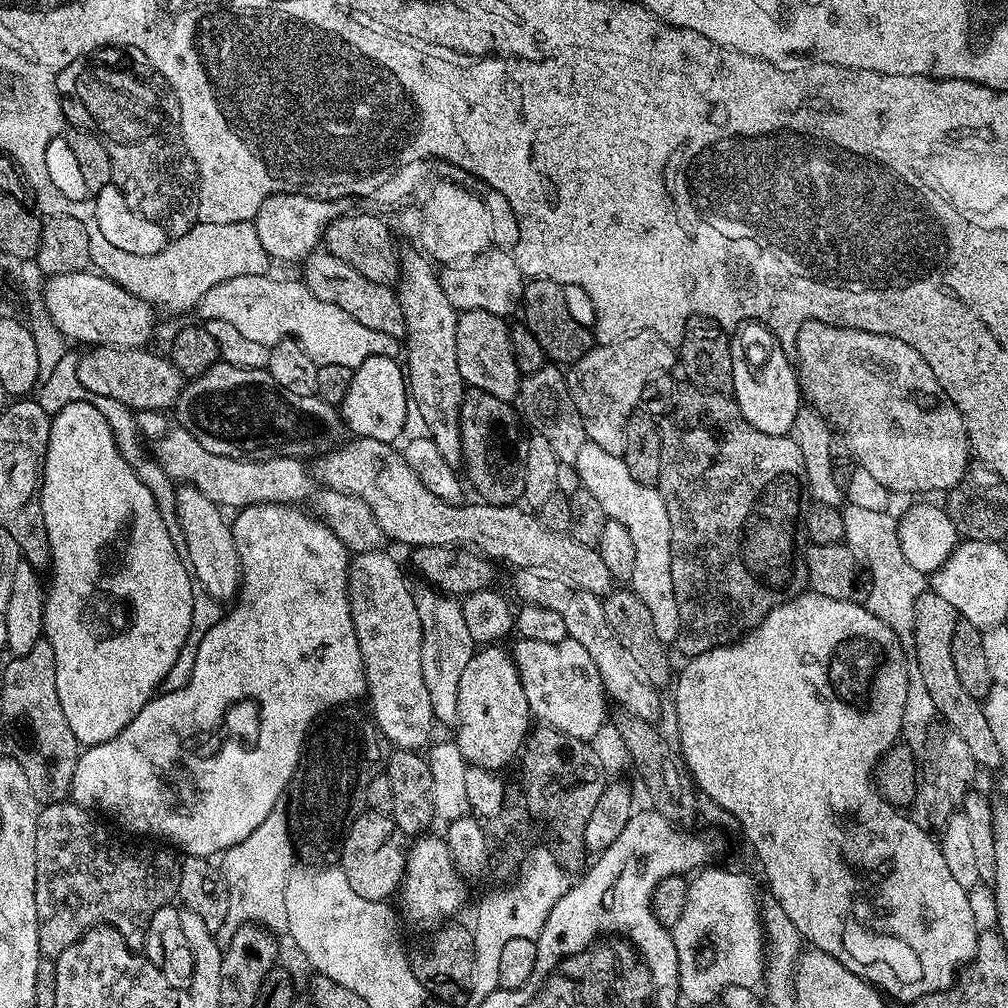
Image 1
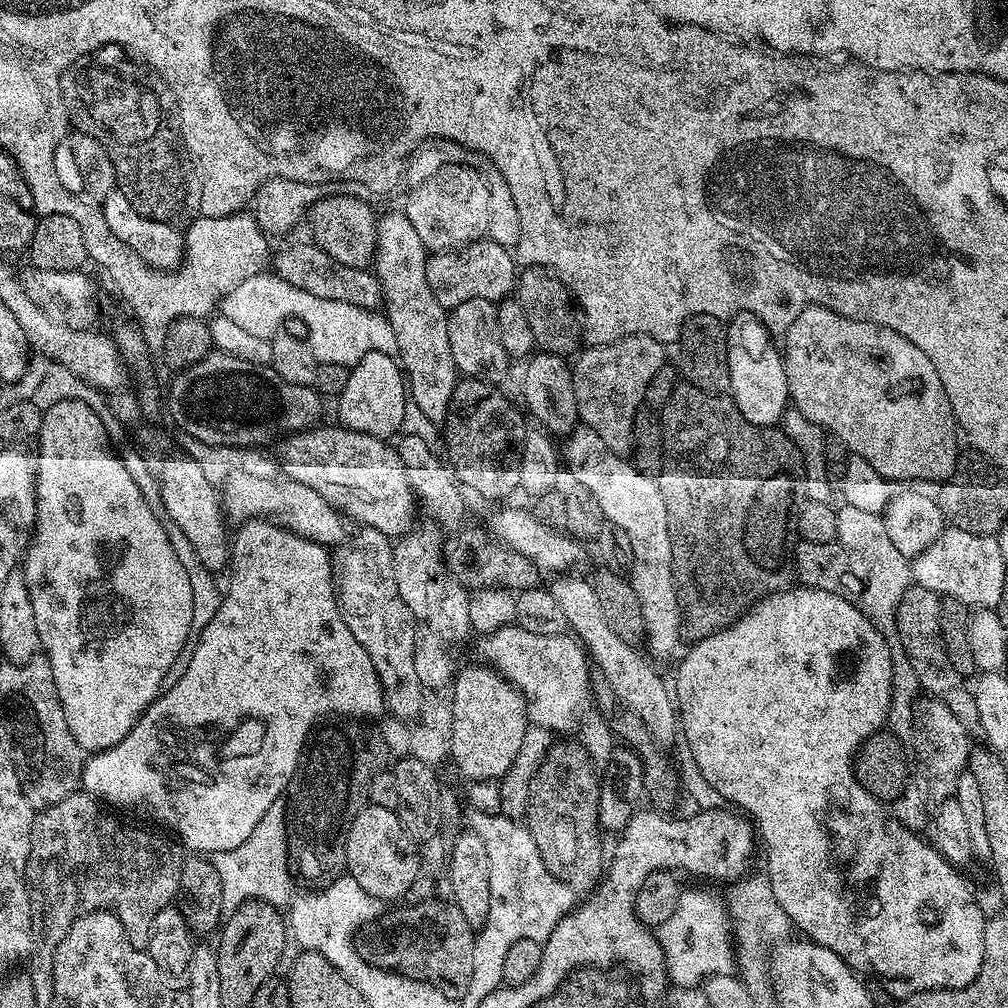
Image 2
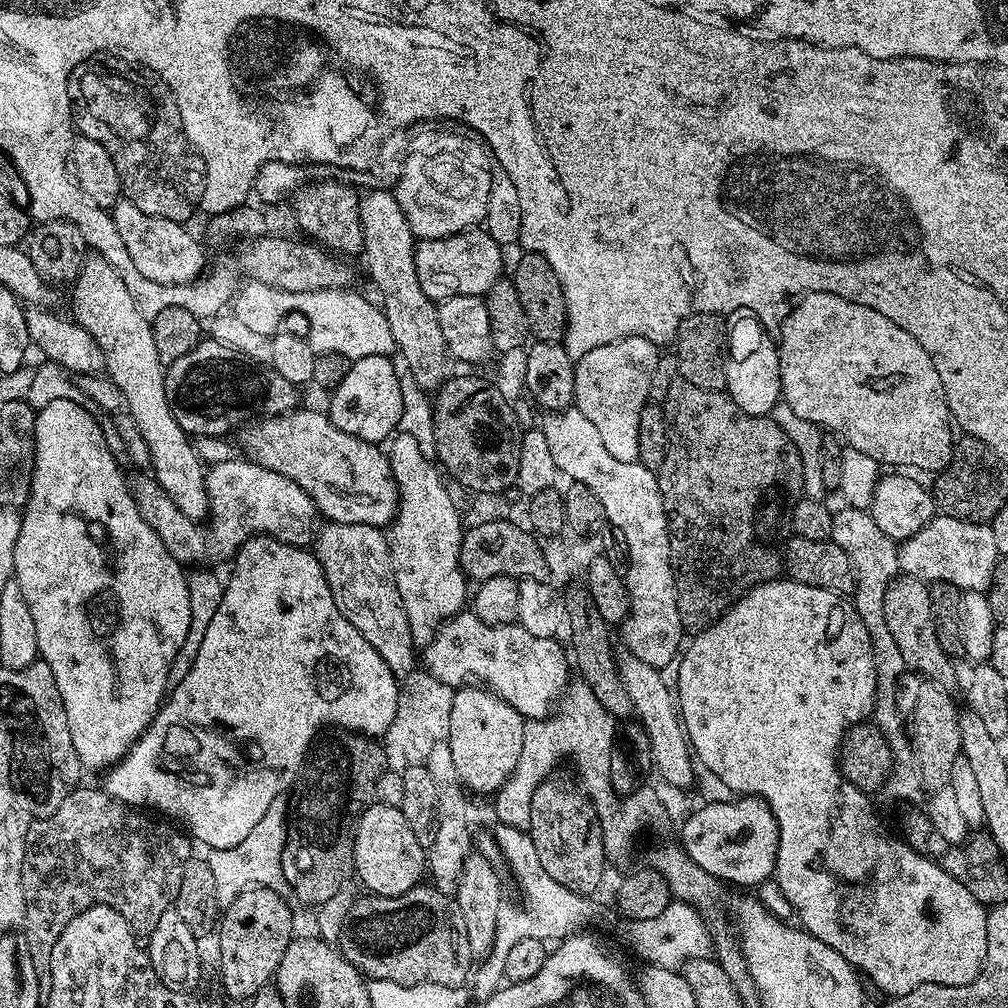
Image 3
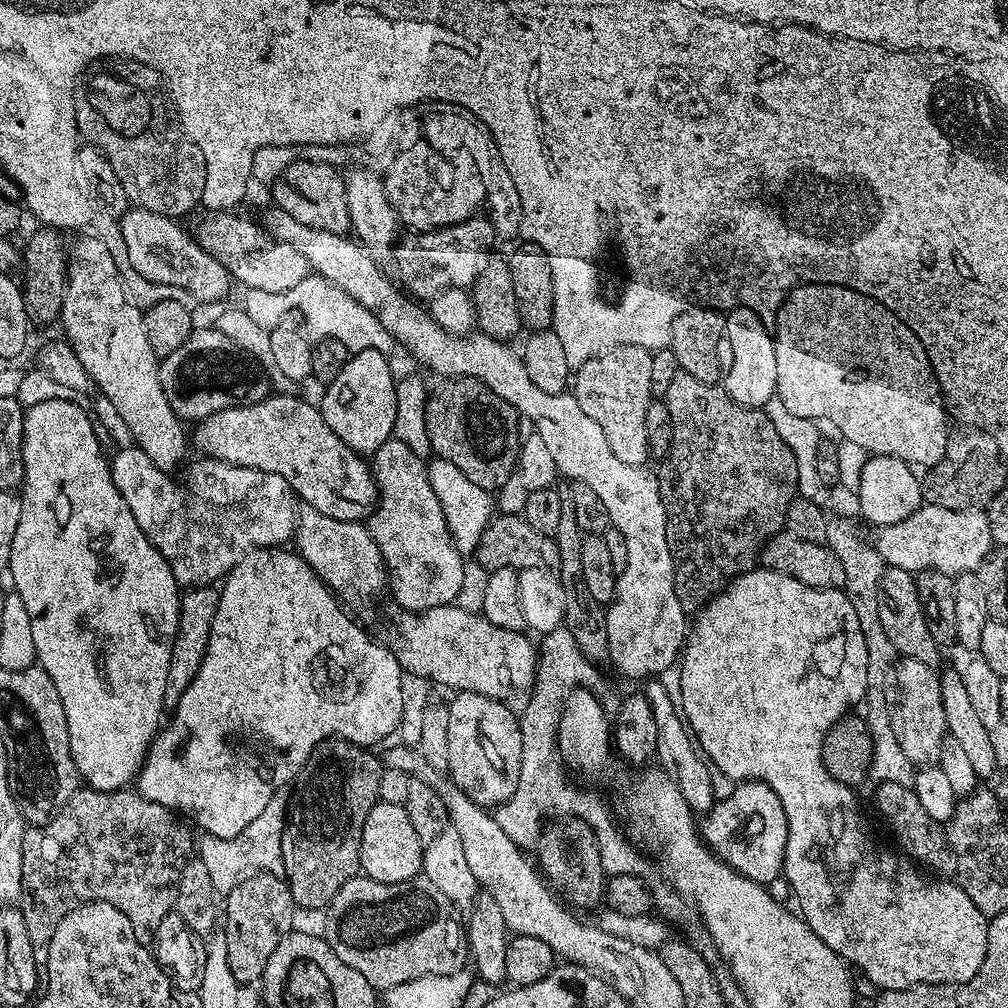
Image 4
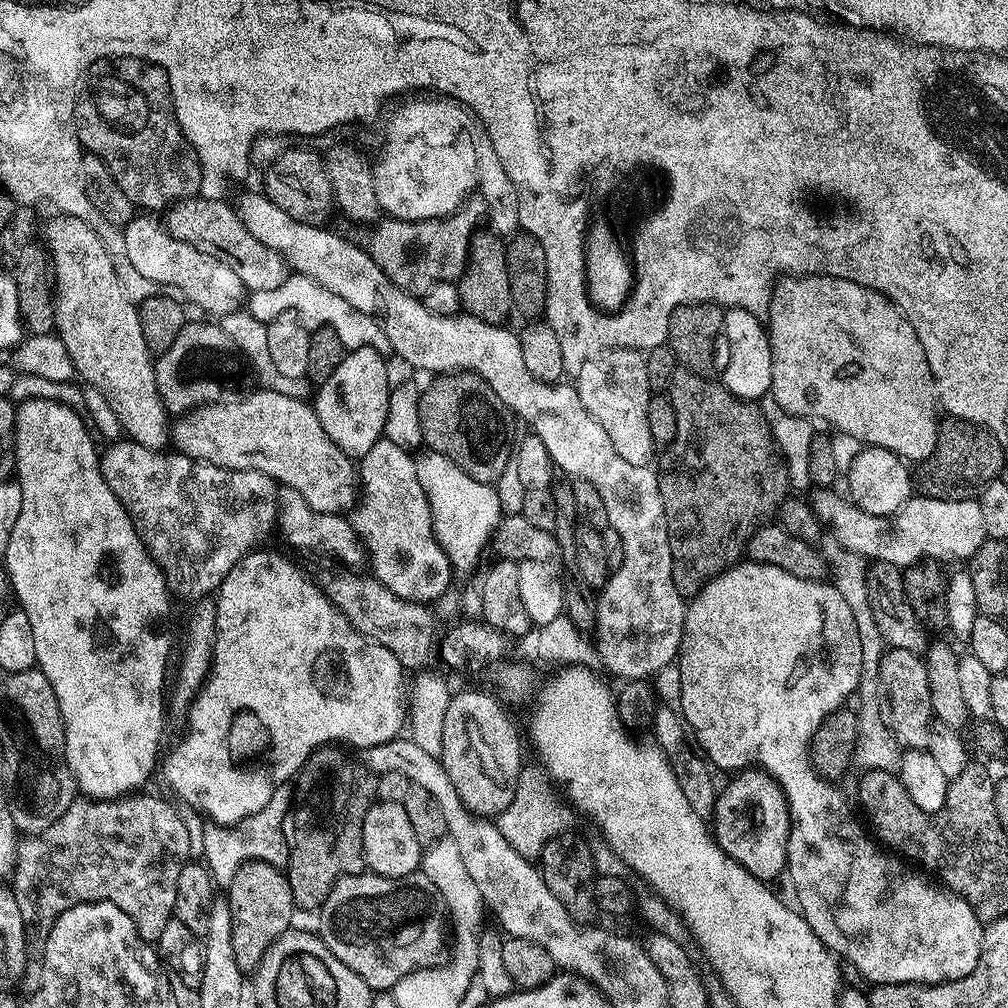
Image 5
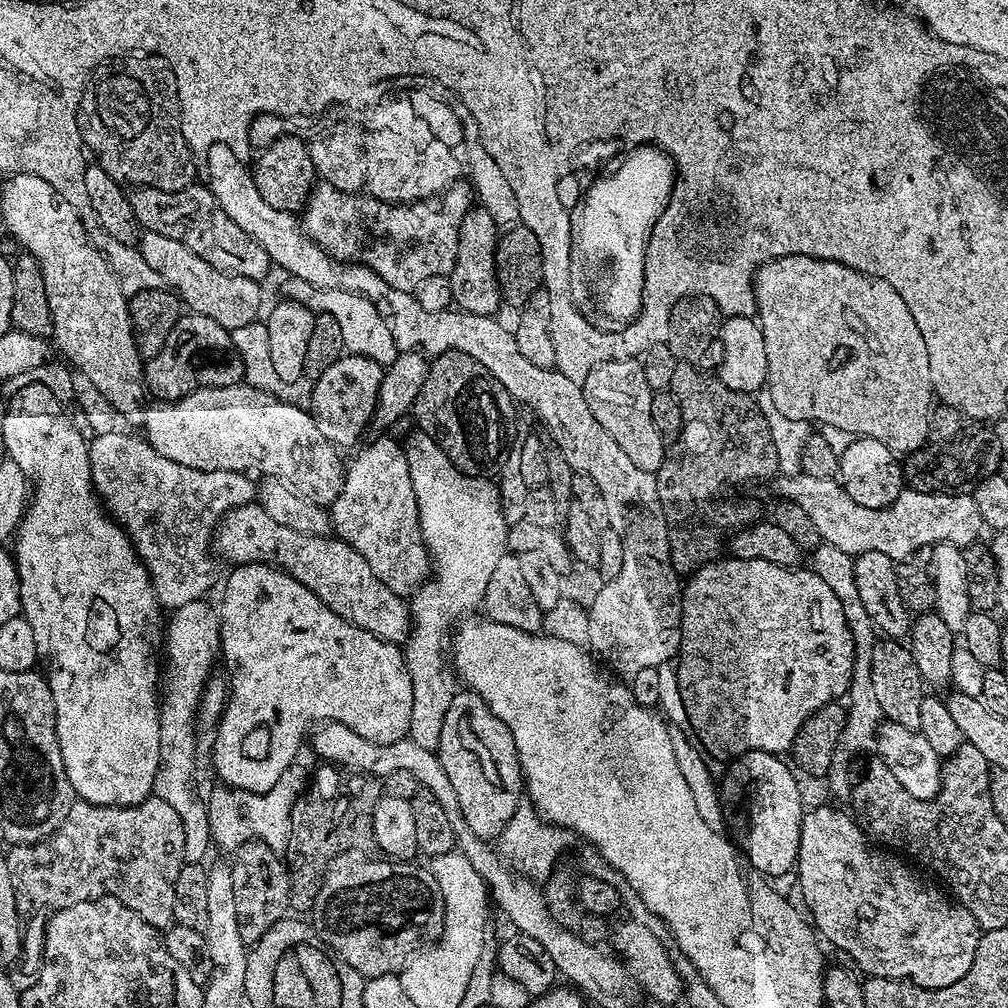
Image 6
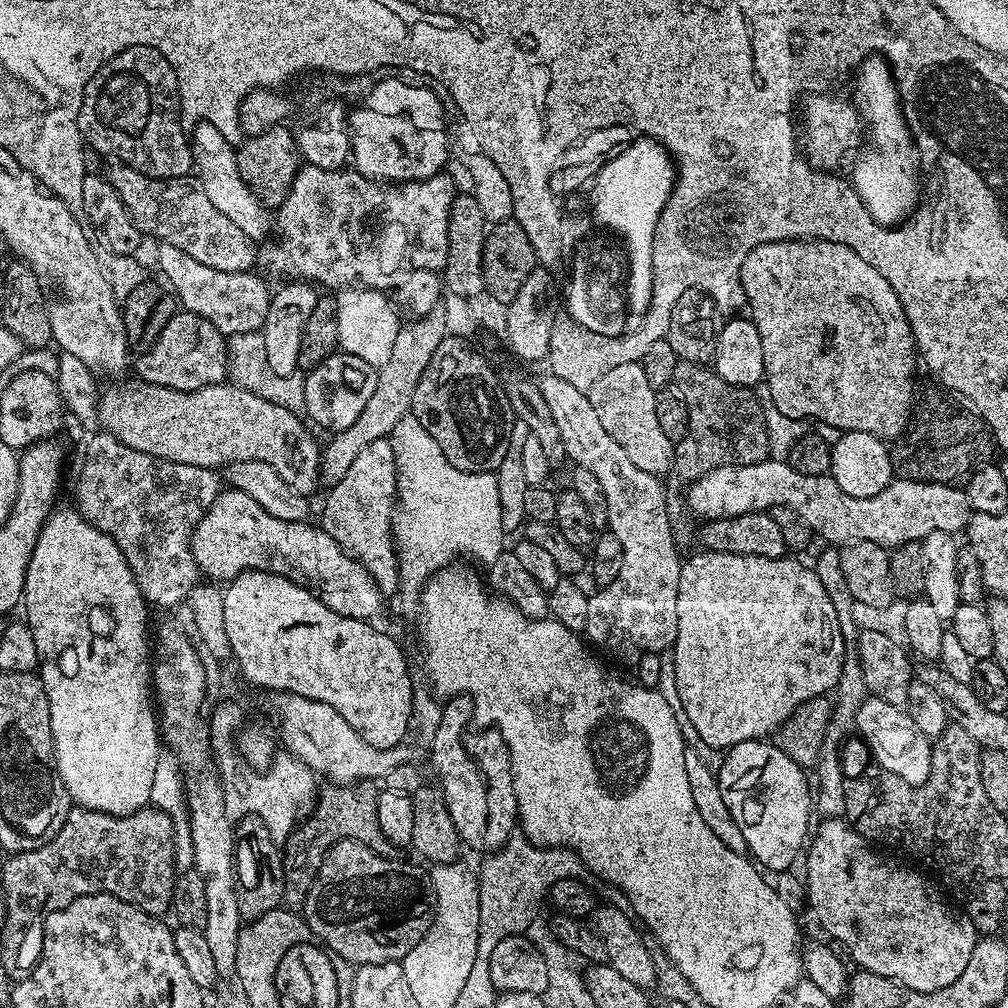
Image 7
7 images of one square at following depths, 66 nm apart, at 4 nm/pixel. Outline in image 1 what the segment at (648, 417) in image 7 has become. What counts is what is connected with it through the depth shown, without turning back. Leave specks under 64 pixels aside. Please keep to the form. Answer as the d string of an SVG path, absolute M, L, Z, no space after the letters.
M634 332L616 340L613 344L597 343L577 364L567 369L568 389L574 398L574 406L578 414L582 414L584 429L591 443L602 446L606 454L623 456L626 446L626 422L632 412L637 411L642 398L642 390L650 378L658 378L673 371L678 364L678 352L673 345L668 344L658 334L653 332Z

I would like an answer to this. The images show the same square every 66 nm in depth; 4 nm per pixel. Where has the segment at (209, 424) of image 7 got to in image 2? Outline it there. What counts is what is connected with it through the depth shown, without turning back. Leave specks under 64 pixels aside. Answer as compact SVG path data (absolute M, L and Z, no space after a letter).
M343 426L324 427L294 432L285 439L288 440L282 457L285 475L322 494L322 498L349 521L357 520L357 525L378 530L389 538L409 535L413 531L412 515L416 508L418 512L418 501L412 492L410 478L406 478L406 466L402 466L399 451L379 436L362 434Z

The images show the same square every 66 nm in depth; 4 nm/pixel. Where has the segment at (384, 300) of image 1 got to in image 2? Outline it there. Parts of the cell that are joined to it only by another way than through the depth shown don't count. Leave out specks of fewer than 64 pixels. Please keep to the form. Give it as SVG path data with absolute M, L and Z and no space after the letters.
M305 242L296 244L293 248L284 248L275 253L275 275L282 277L290 286L298 286L298 290L306 290L306 294L314 294L314 298L326 298L346 302L350 306L376 310L381 307L384 295L380 289L380 282L368 268L342 266L342 262L334 262L330 254L326 254L315 244Z

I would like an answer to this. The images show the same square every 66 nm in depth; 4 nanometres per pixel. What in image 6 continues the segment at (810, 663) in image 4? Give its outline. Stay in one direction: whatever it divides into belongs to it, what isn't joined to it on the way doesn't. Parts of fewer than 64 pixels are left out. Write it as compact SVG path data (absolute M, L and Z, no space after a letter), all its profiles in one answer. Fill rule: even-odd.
M721 558L712 561L711 564L702 565L697 572L687 577L683 585L680 598L680 650L675 661L676 688L680 691L680 704L684 707L684 716L688 719L687 727L691 735L695 737L704 752L714 754L719 760L727 761L729 758L754 750L787 753L802 722L806 722L806 718L813 716L819 708L825 708L827 704L839 701L848 691L852 681L856 647L850 634L850 626L846 622L846 614L842 614L842 602L838 602L834 590L830 590L830 586L826 586L826 582L822 582L822 578L818 578L816 572L811 570L803 572L802 569L800 566L794 568L774 566L774 562L761 560ZM816 808L812 812L811 809L805 811L804 821L800 823L794 876L800 879L803 907L815 931L834 947L841 948L868 976L910 980L923 988L941 988L958 982L958 978L970 970L978 950L982 929L976 925L976 919L939 887L923 884L899 855L873 846L855 819L844 812L835 812L832 808Z

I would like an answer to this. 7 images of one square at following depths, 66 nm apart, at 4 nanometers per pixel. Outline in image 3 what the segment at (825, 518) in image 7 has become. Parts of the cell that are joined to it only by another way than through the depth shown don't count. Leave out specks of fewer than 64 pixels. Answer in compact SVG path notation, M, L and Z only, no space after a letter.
M937 514L908 540L899 545L900 572L925 582L952 584L964 592L984 592L992 586L992 572L998 559L994 530L962 518Z

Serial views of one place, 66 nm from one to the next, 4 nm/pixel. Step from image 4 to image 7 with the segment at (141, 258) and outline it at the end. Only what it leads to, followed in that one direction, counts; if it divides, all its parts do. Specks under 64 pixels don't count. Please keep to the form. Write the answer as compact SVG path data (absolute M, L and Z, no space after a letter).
M161 243L159 247L156 252L156 264L183 311L206 318L226 338L234 334L259 332L263 329L270 288L255 276L255 271L213 270L212 267L202 266L202 262L190 258L190 254L178 250L178 246Z

